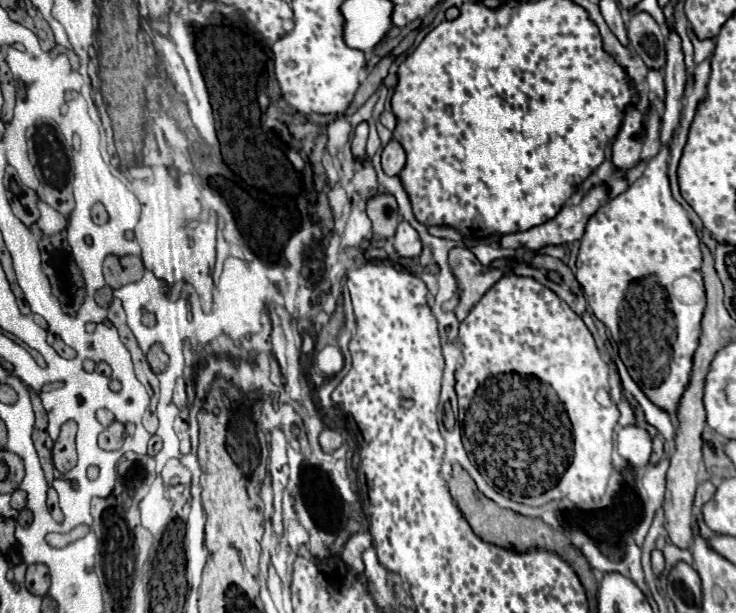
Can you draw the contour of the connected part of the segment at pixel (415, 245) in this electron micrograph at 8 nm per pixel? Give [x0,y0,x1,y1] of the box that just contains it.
[392,221,422,257]

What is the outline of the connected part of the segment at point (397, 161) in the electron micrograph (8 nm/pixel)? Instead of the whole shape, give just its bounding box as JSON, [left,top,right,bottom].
[382,139,406,175]

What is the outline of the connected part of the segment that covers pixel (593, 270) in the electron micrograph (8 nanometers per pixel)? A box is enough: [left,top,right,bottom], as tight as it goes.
[576,33,704,417]

